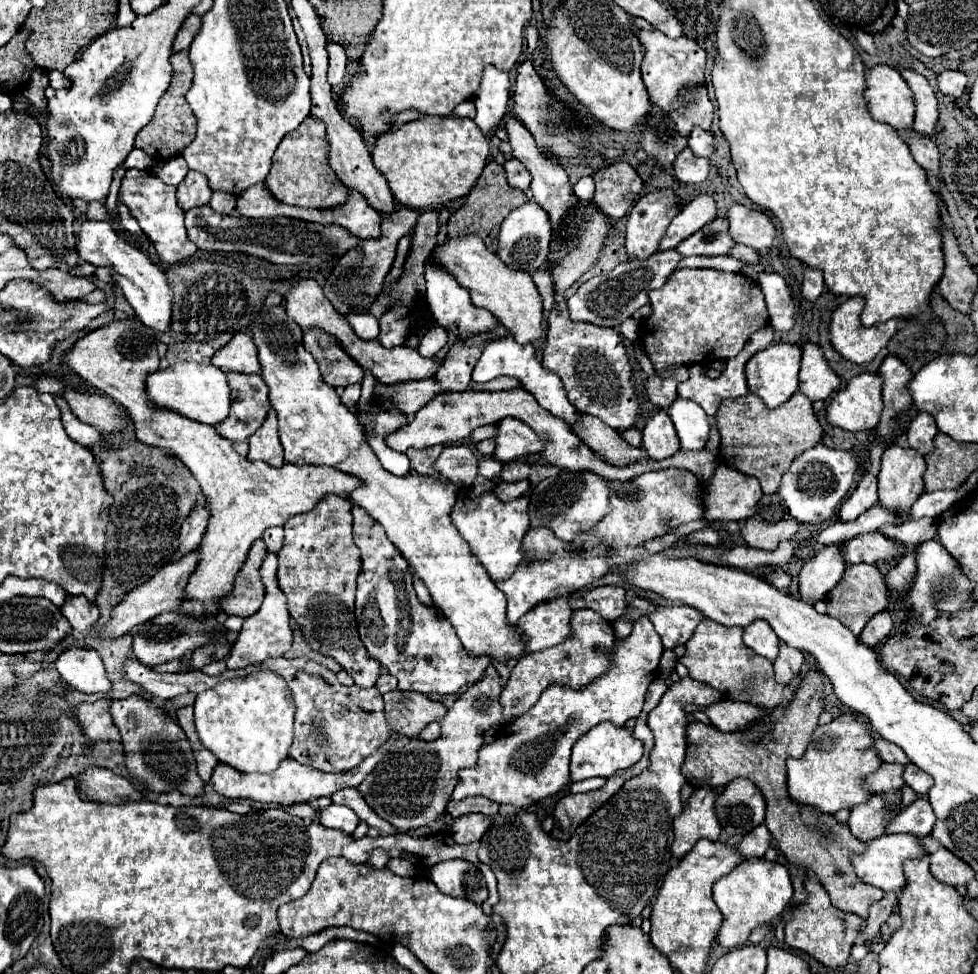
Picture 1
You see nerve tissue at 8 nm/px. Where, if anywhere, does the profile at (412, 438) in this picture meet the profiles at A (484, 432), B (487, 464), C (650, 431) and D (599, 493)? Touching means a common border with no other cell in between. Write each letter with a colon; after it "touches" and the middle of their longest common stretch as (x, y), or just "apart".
A: touches (482, 425)
B: apart
C: touches (663, 458)
D: touches (589, 471)

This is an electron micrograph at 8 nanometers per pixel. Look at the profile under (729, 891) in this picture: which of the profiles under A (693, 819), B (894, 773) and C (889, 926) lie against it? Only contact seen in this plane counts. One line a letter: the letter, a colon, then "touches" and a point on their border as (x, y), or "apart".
A: apart
B: apart
C: apart

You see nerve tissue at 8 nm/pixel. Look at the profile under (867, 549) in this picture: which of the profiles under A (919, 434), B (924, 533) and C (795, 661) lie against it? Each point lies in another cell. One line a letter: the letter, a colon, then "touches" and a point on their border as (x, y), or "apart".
A: apart
B: touches (885, 535)
C: apart

